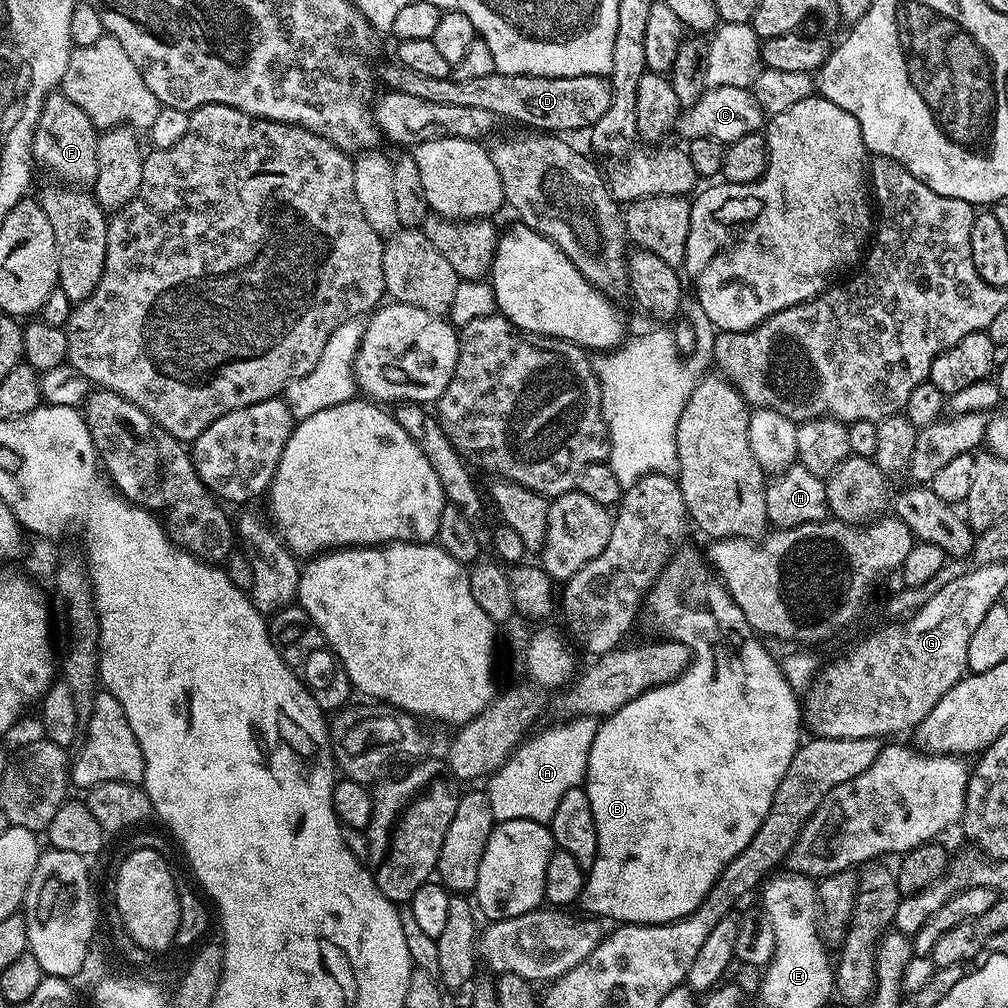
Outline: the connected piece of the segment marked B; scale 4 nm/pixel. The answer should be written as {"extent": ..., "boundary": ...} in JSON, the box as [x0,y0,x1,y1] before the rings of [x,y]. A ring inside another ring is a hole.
{"extent":[582,643,802,924],"boundary":[[[763,643],[744,644],[739,654],[727,657],[728,668],[716,668],[715,655],[698,658],[679,679],[664,684],[661,688],[650,689],[646,694],[622,706],[622,710],[600,720],[598,734],[594,734],[594,746],[590,746],[586,777],[586,791],[590,798],[590,810],[594,814],[598,850],[591,868],[587,869],[584,881],[582,905],[584,904],[585,913],[605,921],[616,920],[612,922],[620,924],[670,924],[674,920],[682,920],[696,911],[696,907],[704,901],[706,894],[722,874],[725,864],[729,864],[742,850],[746,850],[746,842],[750,842],[758,826],[762,826],[770,810],[770,802],[774,802],[774,790],[778,790],[778,782],[782,782],[782,774],[786,774],[790,758],[794,758],[796,749],[802,743],[802,704],[798,699],[798,692],[786,682],[777,657],[772,657],[766,648]]]}

